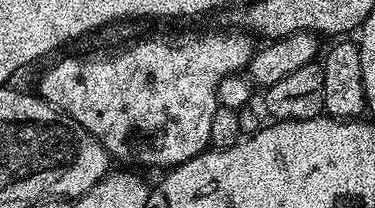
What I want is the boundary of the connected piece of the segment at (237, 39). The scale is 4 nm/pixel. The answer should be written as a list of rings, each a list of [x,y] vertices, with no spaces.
[[[239,32],[164,33],[161,37],[144,37],[113,53],[64,57],[41,75],[38,96],[90,131],[96,140],[103,141],[109,158],[116,160],[117,157],[128,167],[153,165],[159,171],[167,171],[209,148],[210,123],[217,107],[218,85],[227,76],[239,74],[254,52],[253,38],[247,32]]]

